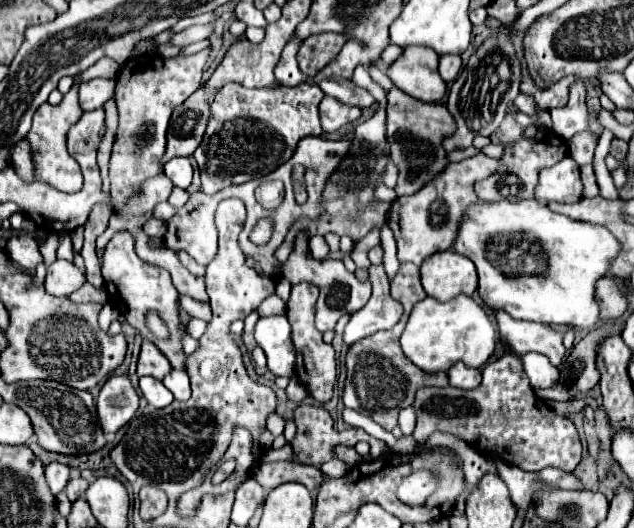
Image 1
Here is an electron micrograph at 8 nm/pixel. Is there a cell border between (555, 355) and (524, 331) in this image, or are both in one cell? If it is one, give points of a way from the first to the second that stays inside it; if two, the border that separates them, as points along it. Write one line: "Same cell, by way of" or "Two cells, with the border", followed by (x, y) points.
Same cell, by way of (537, 347)

